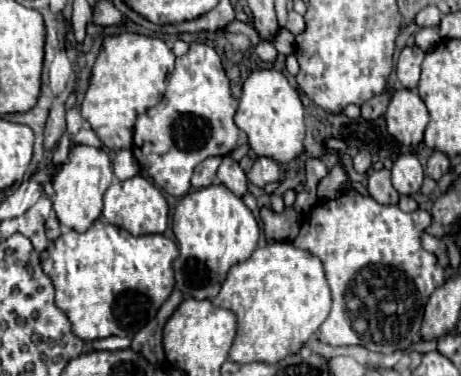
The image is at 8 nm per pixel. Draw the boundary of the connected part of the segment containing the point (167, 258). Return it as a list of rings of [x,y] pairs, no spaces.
[[[95,220],[93,226],[91,226],[87,232],[75,232],[75,230],[63,232],[63,234],[53,242],[53,248],[51,248],[51,252],[49,252],[49,258],[43,260],[43,270],[45,270],[45,274],[51,278],[53,286],[55,286],[55,304],[57,304],[57,308],[61,308],[61,310],[67,314],[69,322],[73,324],[73,326],[71,326],[71,328],[73,328],[73,334],[79,336],[81,340],[97,340],[97,338],[107,338],[107,336],[111,336],[111,334],[115,334],[115,336],[135,336],[149,320],[155,318],[159,306],[169,298],[169,294],[171,294],[173,288],[175,288],[173,260],[175,260],[177,256],[179,256],[177,244],[175,244],[173,240],[169,240],[167,236],[163,236],[163,234],[131,236],[127,230],[123,230],[123,228],[119,228],[119,226],[113,226],[113,224],[103,222],[103,220]]]

